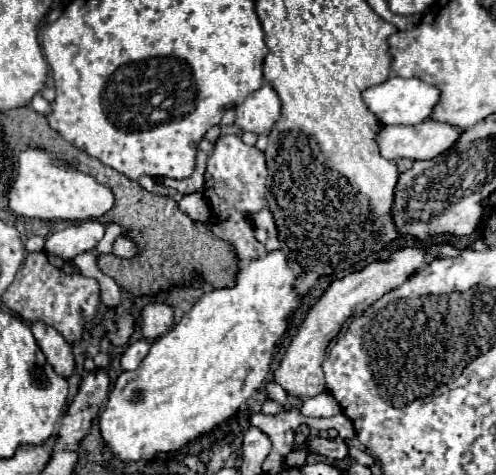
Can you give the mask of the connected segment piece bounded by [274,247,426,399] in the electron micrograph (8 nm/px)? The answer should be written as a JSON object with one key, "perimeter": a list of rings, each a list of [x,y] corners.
{"perimeter":[[[420,247],[398,249],[398,251],[392,253],[392,257],[388,261],[376,261],[376,263],[368,265],[366,269],[362,269],[358,273],[350,273],[344,279],[334,281],[328,287],[328,291],[316,301],[316,305],[310,309],[304,323],[300,325],[300,329],[294,335],[286,355],[280,361],[280,367],[274,373],[274,381],[278,385],[282,385],[288,395],[294,395],[294,397],[300,397],[300,399],[314,397],[314,395],[326,391],[322,361],[324,361],[328,343],[340,333],[340,329],[342,329],[342,325],[346,323],[348,317],[364,313],[382,295],[400,287],[412,273],[416,273],[416,269],[424,263],[424,259],[426,259],[424,249],[420,249]]]}

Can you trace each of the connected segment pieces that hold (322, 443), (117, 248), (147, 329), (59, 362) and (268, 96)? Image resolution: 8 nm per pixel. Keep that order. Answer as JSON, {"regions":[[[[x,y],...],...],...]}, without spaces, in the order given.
{"regions":[[[[308,439],[314,453],[320,453],[330,459],[344,459],[348,455],[348,443],[344,439]]],[[[122,233],[116,241],[114,241],[114,251],[112,251],[116,257],[120,259],[132,259],[138,255],[138,245],[126,235]]],[[[150,303],[142,311],[142,335],[150,341],[164,335],[174,323],[174,309],[162,303]]],[[[34,321],[30,329],[48,363],[54,367],[54,371],[62,377],[70,377],[74,371],[74,355],[72,347],[64,341],[64,337],[54,327],[40,321]]],[[[262,85],[236,107],[236,125],[256,135],[268,133],[280,119],[280,97],[272,85]]]]}

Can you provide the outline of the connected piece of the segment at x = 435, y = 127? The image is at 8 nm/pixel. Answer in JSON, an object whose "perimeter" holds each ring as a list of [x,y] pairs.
{"perimeter":[[[428,119],[426,123],[414,125],[414,127],[382,127],[378,133],[378,145],[380,153],[390,159],[434,159],[448,149],[452,149],[460,135],[464,131],[450,125],[450,123],[440,123],[434,119]]]}

